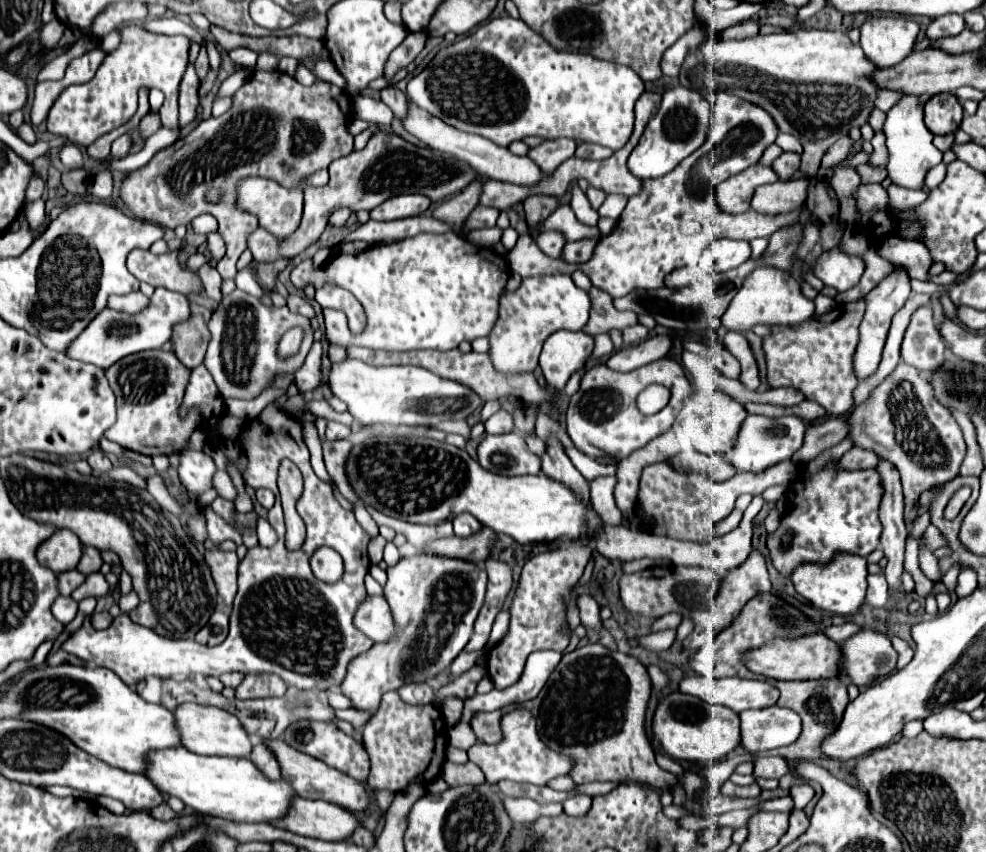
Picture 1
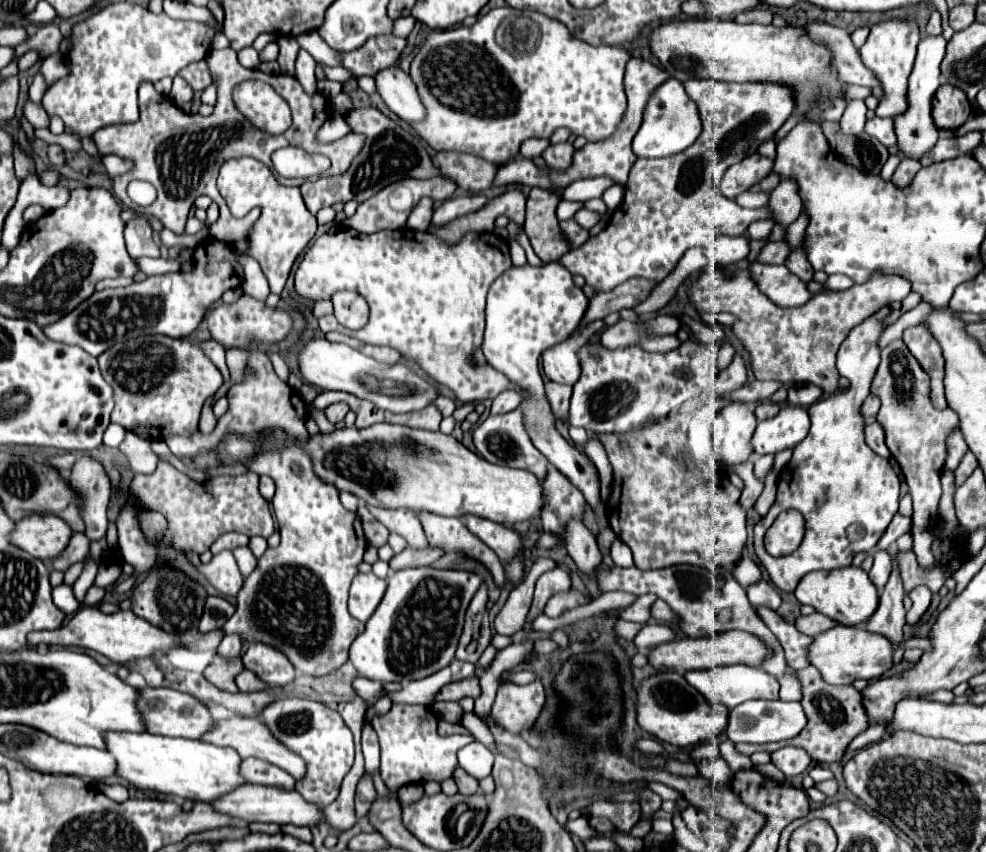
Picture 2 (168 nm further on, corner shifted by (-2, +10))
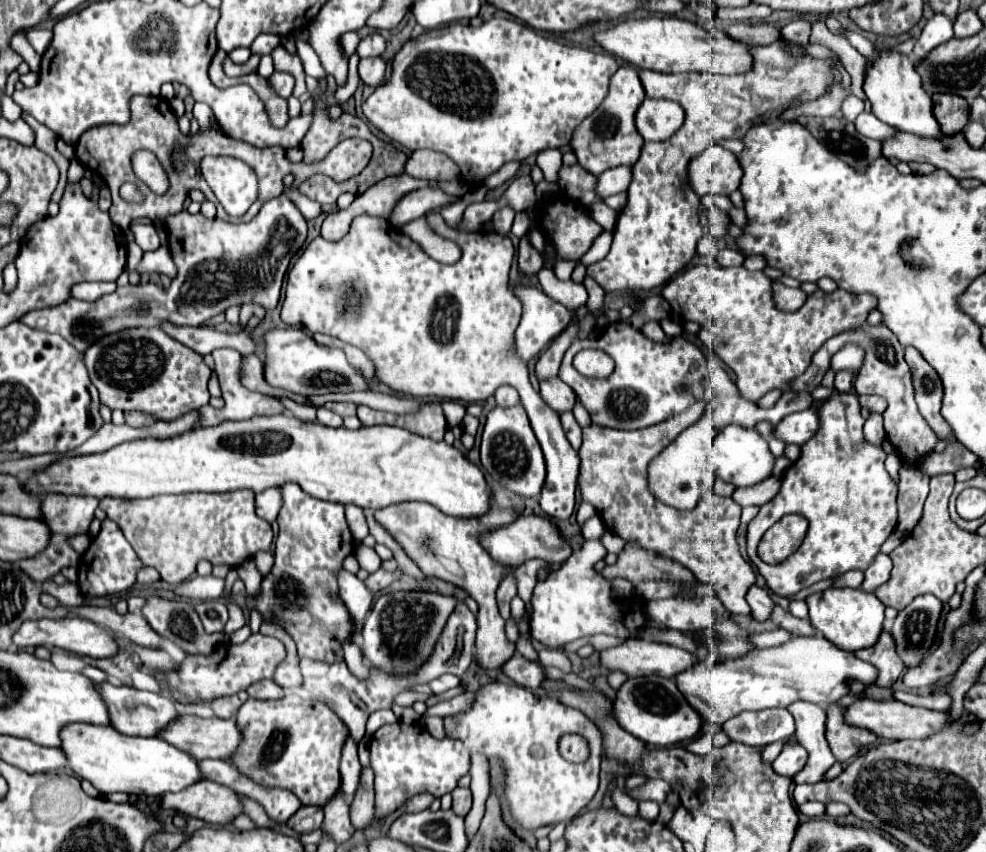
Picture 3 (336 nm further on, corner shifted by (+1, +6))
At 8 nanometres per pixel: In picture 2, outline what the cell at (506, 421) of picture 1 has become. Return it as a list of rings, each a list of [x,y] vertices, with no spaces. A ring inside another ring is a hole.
[[[502,391],[494,401],[492,401],[492,415],[498,415],[498,413],[508,413],[508,411],[514,411],[518,405],[522,403],[522,397],[516,393],[516,391]]]

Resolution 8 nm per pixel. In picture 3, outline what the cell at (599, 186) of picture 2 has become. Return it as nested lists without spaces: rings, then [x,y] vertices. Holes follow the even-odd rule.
[[[625,165],[615,167],[615,169],[607,169],[603,175],[597,177],[595,193],[601,199],[607,199],[609,195],[617,195],[617,193],[627,191],[629,183],[631,183],[631,169],[627,169]]]

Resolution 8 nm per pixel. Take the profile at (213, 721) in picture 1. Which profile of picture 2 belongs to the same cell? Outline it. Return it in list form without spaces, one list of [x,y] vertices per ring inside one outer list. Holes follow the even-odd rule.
[[[164,687],[138,689],[138,709],[142,709],[142,717],[146,719],[146,731],[154,733],[154,735],[164,735],[164,737],[198,739],[214,723],[208,709],[196,697],[192,697],[188,693],[174,691],[174,689],[164,689]]]

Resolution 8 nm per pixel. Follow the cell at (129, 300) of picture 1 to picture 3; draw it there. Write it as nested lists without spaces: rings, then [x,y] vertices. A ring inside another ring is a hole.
[[[101,281],[101,283],[81,283],[77,287],[71,289],[71,295],[75,299],[85,299],[85,301],[95,301],[107,293],[113,293],[117,289],[117,283],[107,283],[107,281]]]

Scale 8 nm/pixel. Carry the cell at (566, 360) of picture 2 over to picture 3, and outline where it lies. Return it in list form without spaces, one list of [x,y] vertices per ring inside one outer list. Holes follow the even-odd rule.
[[[557,375],[543,379],[539,393],[543,393],[543,399],[547,401],[547,405],[551,405],[551,409],[555,409],[557,413],[571,411],[575,405],[575,391]]]

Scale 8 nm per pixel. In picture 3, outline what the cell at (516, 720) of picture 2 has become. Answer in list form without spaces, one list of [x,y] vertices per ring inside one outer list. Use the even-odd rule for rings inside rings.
[[[495,681],[479,689],[471,711],[445,717],[443,721],[447,737],[461,739],[469,751],[481,751],[487,757],[499,757],[503,761],[507,775],[505,795],[515,819],[527,829],[571,821],[583,807],[587,807],[599,787],[603,747],[597,725],[583,717],[579,709],[561,705],[553,697],[535,695],[525,687]],[[567,733],[577,733],[587,739],[589,757],[585,763],[571,763],[561,757],[559,739]]]

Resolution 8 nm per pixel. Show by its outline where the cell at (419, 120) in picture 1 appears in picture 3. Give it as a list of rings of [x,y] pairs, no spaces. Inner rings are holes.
[[[369,57],[369,59],[361,59],[359,61],[359,77],[365,85],[371,85],[371,87],[381,87],[387,83],[387,65],[381,57]]]

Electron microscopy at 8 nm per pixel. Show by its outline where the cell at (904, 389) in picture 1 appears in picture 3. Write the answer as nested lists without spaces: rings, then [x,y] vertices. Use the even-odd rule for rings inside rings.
[[[865,323],[859,329],[841,333],[837,337],[833,337],[831,341],[827,341],[827,345],[823,345],[823,349],[819,349],[819,353],[815,353],[811,367],[799,379],[791,381],[791,389],[813,391],[815,387],[819,387],[821,379],[823,379],[823,375],[829,367],[829,359],[849,341],[861,341],[861,345],[867,353],[865,363],[863,363],[863,367],[857,375],[857,393],[859,395],[881,395],[881,397],[887,399],[887,409],[883,413],[887,439],[899,451],[899,457],[905,465],[917,467],[923,457],[933,453],[939,439],[933,433],[933,429],[927,425],[927,421],[923,421],[923,415],[917,411],[917,405],[915,405],[915,399],[913,399],[915,389],[913,389],[913,383],[911,383],[911,369],[909,369],[909,365],[903,357],[903,345],[891,333],[891,329],[887,329],[885,325],[873,327],[873,325]]]

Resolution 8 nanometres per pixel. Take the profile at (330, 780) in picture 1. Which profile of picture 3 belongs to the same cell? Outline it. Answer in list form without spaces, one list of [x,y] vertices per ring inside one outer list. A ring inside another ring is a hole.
[[[179,715],[179,721],[175,721],[175,725],[171,725],[171,729],[167,729],[167,733],[161,733],[159,737],[187,753],[195,753],[195,757],[199,759],[221,759],[227,763],[233,761],[243,741],[243,733],[233,719],[201,719],[197,715]]]

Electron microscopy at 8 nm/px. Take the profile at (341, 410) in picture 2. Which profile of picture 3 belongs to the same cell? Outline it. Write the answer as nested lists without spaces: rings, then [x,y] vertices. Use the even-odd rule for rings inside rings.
[[[327,403],[325,409],[341,415],[341,417],[349,417],[349,415],[355,415],[357,405],[353,405],[353,403]]]

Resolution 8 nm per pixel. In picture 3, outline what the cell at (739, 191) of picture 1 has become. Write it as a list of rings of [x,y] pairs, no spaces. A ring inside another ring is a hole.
[[[711,145],[695,161],[691,161],[691,187],[701,197],[731,195],[739,189],[743,167],[735,153],[725,147]]]

